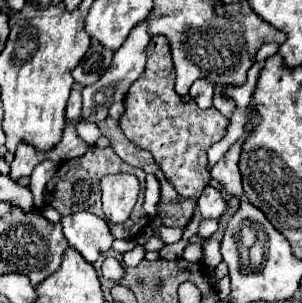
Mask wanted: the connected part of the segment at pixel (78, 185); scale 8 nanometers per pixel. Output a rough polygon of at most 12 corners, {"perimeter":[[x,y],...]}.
{"perimeter":[[113,149],[65,161],[45,185],[45,203],[61,215],[101,211],[99,181],[145,173]]}

